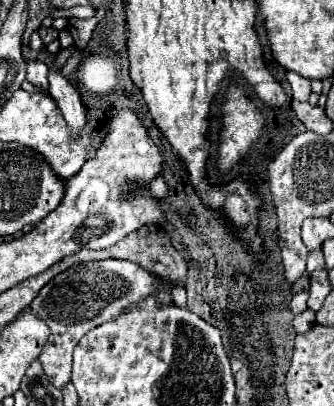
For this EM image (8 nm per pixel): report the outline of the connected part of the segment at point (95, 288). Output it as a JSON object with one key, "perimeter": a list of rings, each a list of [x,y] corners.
{"perimeter":[[[104,259],[104,261],[90,261],[90,263],[70,267],[64,273],[56,275],[50,283],[46,283],[46,287],[32,301],[32,309],[36,311],[38,317],[42,317],[48,323],[48,327],[52,331],[52,335],[40,355],[40,363],[54,387],[62,389],[70,381],[72,349],[90,329],[102,325],[104,321],[110,321],[122,309],[130,307],[132,303],[136,303],[152,293],[158,295],[160,303],[172,301],[168,291],[156,289],[156,285],[154,285],[156,279],[158,279],[156,275],[148,273],[146,269],[142,269],[136,263]]]}

